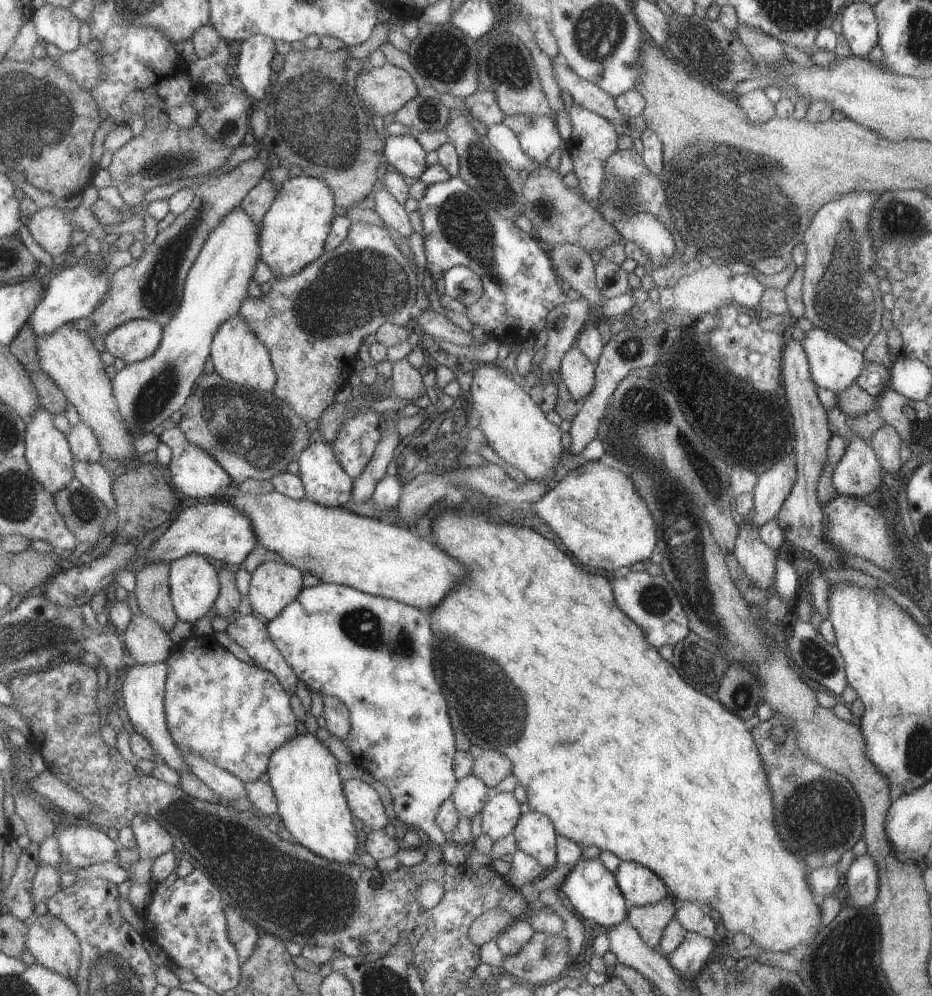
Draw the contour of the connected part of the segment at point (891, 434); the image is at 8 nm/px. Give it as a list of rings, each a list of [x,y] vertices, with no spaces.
[[[881,425],[869,437],[868,445],[873,449],[882,470],[898,472],[903,462],[899,459],[900,438],[889,425]]]

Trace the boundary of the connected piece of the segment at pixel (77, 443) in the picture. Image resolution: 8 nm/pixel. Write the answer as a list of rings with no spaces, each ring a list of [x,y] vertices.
[[[79,420],[76,426],[70,428],[66,438],[75,461],[98,463],[101,460],[103,454],[100,451],[96,435],[92,433],[92,430],[83,421]]]

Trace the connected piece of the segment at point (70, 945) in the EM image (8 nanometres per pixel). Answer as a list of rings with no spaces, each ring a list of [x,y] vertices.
[[[49,913],[37,917],[26,945],[43,966],[74,980],[81,965],[80,941],[60,919]]]

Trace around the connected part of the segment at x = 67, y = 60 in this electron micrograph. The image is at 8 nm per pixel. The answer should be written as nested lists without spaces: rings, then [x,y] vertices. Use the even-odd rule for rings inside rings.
[[[79,45],[74,51],[63,53],[57,62],[79,86],[87,90],[104,78],[96,54],[83,45]]]

